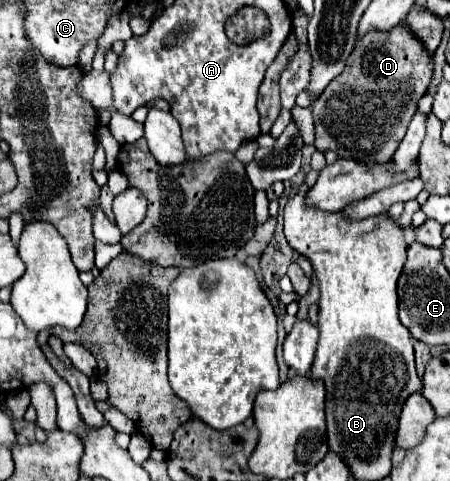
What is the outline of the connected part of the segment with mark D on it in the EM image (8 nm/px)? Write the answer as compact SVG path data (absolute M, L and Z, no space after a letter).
M396 25L390 31L368 31L354 47L344 71L322 91L322 95L312 103L314 115L314 147L322 153L336 151L344 159L362 159L366 167L386 165L400 141L406 135L408 123L416 113L416 103L422 99L432 77L432 57L424 51L418 39L404 27Z

